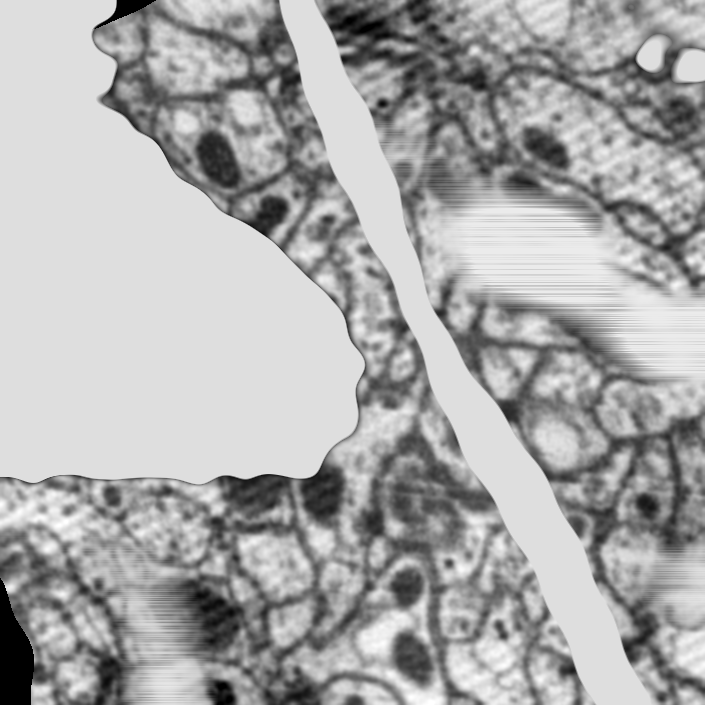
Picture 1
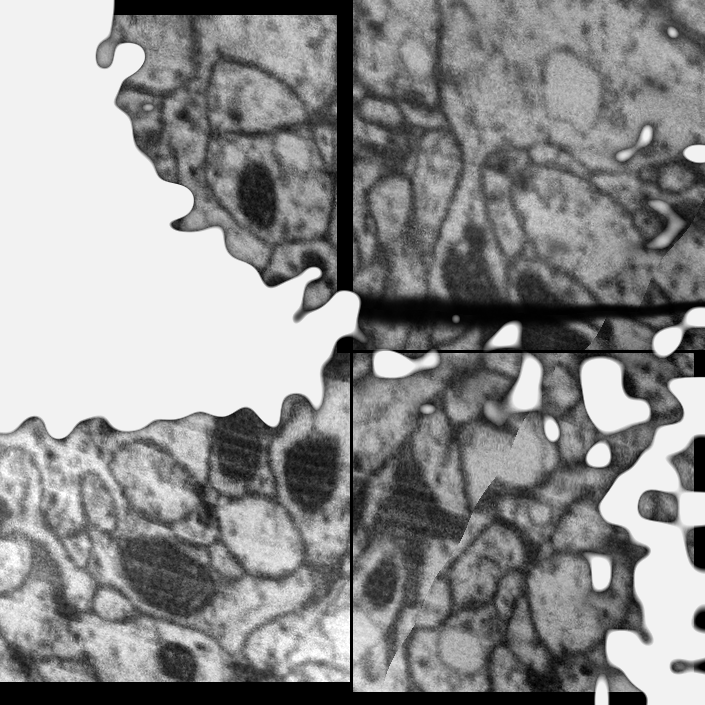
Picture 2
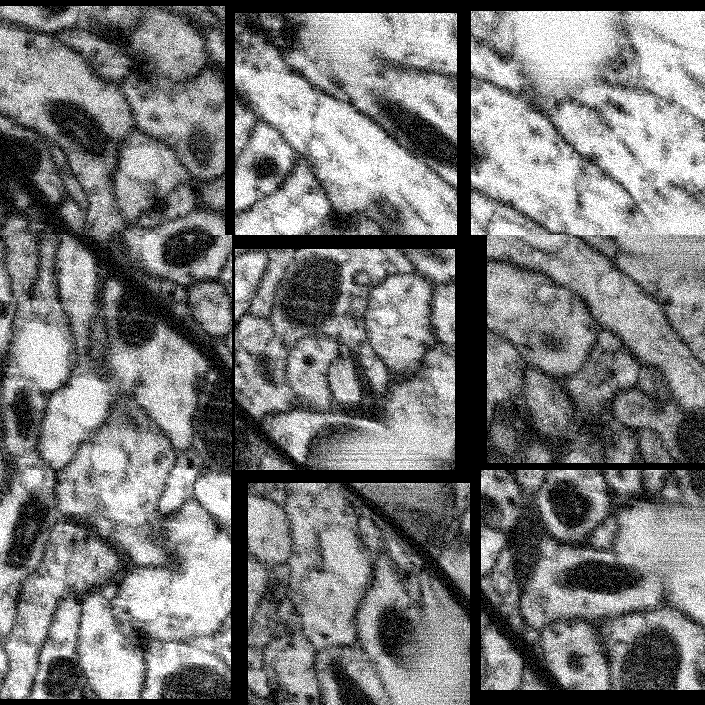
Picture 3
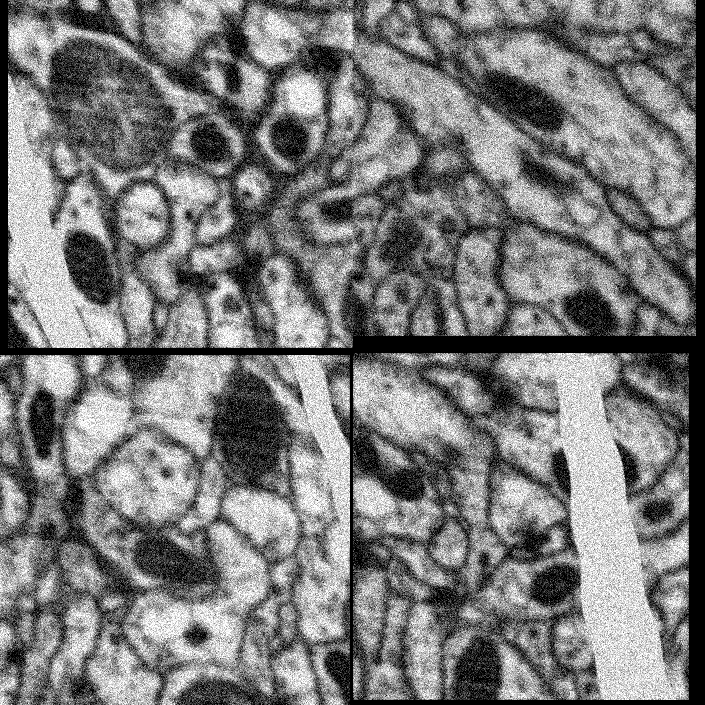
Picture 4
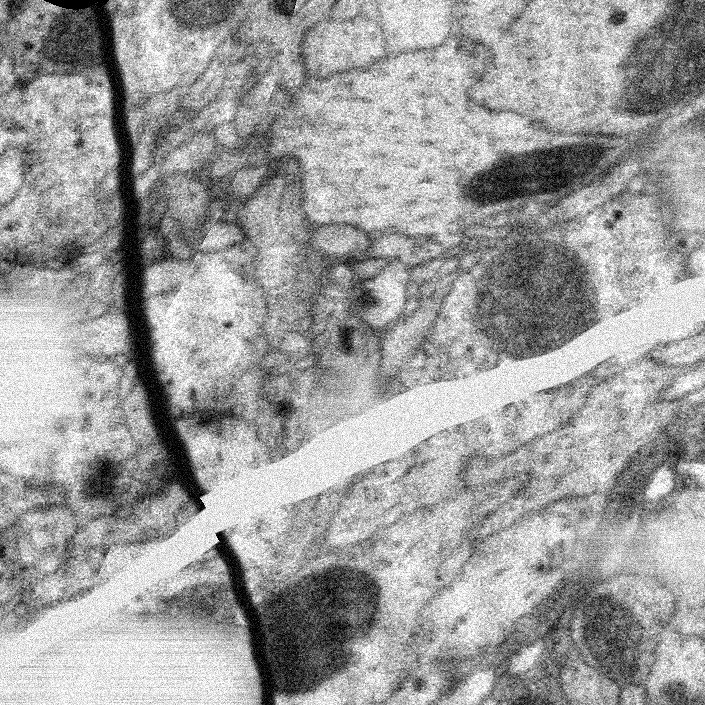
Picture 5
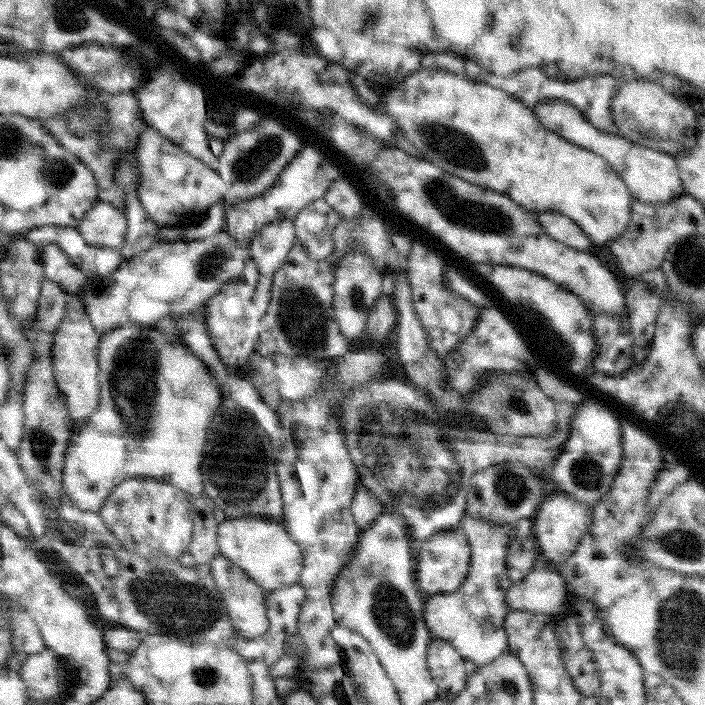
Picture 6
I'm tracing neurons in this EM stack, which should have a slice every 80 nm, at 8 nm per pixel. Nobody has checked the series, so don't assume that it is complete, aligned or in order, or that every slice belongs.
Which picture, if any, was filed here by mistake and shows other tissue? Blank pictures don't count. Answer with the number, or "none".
5

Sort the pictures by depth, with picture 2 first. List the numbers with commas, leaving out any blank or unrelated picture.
2, 1, 6, 4, 3

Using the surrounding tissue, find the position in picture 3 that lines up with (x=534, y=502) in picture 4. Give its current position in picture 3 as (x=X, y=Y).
(x=159, y=166)

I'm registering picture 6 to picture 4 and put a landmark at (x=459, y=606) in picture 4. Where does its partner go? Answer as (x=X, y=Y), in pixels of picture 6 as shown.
(x=116, y=295)

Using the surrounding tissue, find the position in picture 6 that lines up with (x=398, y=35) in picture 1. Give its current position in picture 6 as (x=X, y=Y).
(x=310, y=37)

